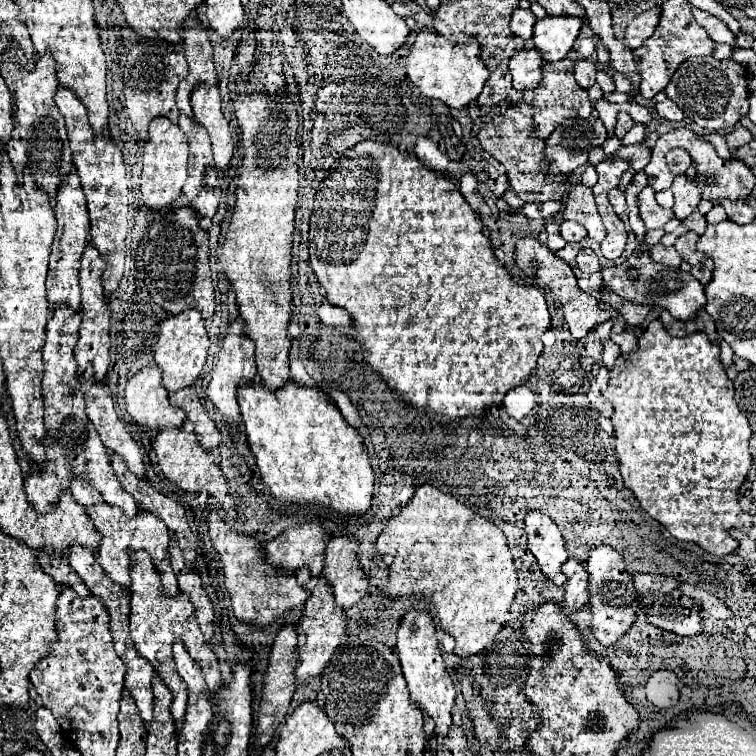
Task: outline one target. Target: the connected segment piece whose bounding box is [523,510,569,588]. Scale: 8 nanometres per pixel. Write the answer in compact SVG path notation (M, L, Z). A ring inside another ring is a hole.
M531 510L525 516L523 530L527 536L527 548L535 556L541 572L549 580L553 580L557 588L563 588L567 578L563 576L561 566L563 562L567 562L569 556L557 524L547 514Z

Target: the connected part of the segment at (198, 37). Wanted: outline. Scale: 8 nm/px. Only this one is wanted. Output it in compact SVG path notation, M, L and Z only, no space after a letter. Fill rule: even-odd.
M187 18L183 22L183 54L189 64L189 74L180 82L175 100L179 112L193 118L191 92L199 84L217 86L217 72L213 68L213 48L207 30L195 18Z

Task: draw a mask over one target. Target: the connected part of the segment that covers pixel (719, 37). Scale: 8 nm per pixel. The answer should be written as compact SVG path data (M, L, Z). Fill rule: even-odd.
M693 8L693 16L695 20L707 30L707 34L715 40L715 42L725 42L729 46L735 46L735 34L727 28L727 24L719 18L715 18L713 14L709 12L703 12L703 10L697 10Z

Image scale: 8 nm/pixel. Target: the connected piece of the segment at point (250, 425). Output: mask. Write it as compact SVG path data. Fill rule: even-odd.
M253 382L239 388L237 400L249 448L275 500L319 504L341 516L369 512L375 476L363 438L347 424L329 396L295 382L287 382L277 392L269 392L261 382Z

